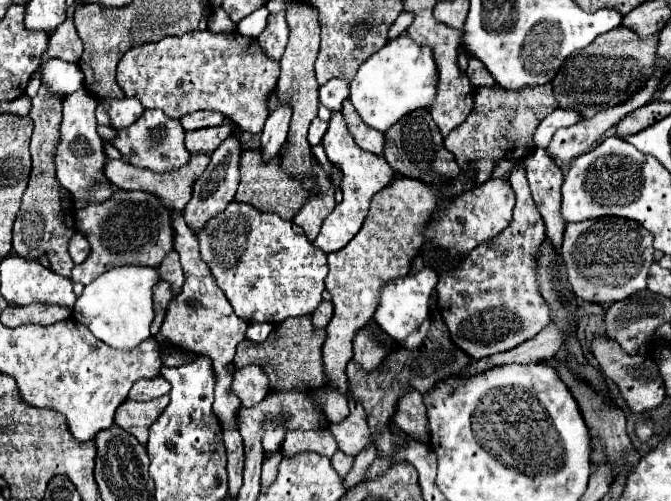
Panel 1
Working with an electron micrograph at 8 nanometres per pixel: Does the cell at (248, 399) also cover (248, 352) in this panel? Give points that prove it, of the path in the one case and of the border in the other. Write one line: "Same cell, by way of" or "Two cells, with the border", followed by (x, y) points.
Two cells, with the border (232, 372), (238, 371), (247, 365), (261, 367), (269, 378), (269, 394)

